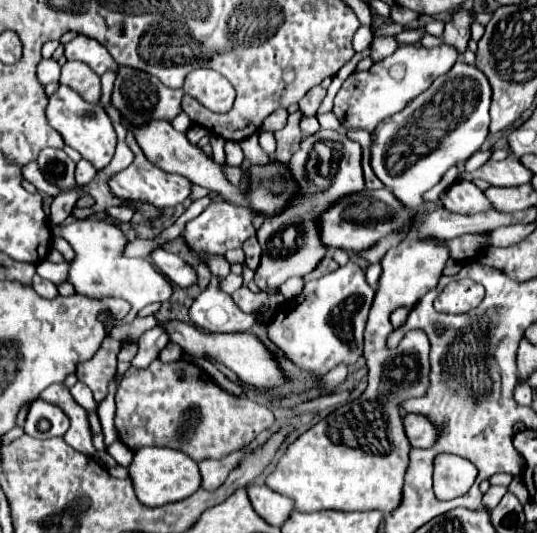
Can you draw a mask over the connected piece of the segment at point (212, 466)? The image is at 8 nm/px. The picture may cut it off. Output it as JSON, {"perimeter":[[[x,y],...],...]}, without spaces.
{"perimeter":[[[235,451],[235,453],[227,455],[225,459],[205,459],[205,461],[201,461],[199,463],[201,487],[205,487],[207,491],[215,491],[225,481],[229,471],[241,461],[243,455],[245,455],[245,451]]]}

